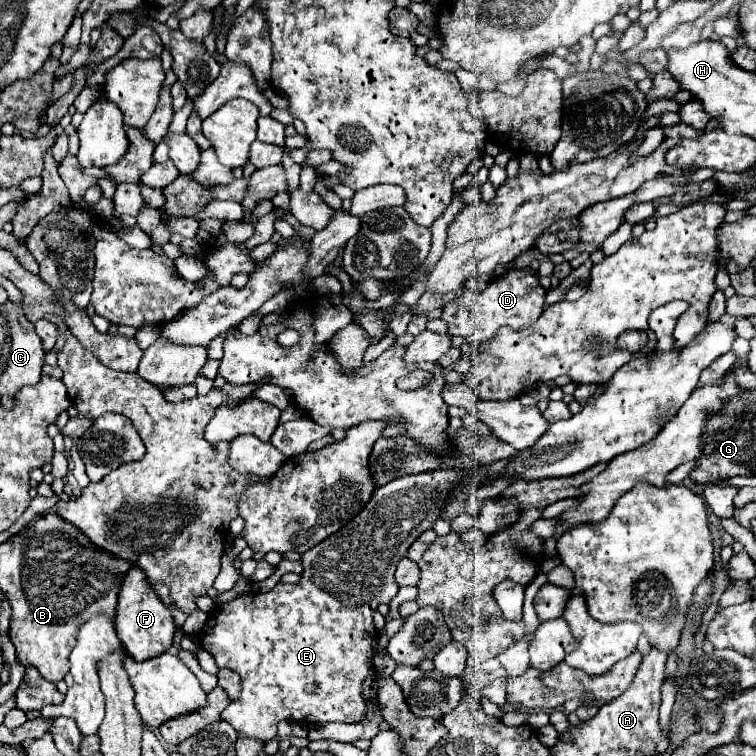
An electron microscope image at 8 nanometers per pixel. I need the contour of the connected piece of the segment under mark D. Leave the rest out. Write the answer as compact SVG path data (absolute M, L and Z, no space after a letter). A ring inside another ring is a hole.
M507 270L495 282L491 282L483 292L467 290L461 298L455 298L443 306L443 320L447 322L447 333L450 336L475 336L477 342L489 340L495 330L501 326L521 328L533 324L541 312L545 302L545 290L539 286L539 276L533 270ZM451 304L451 306L449 306Z

